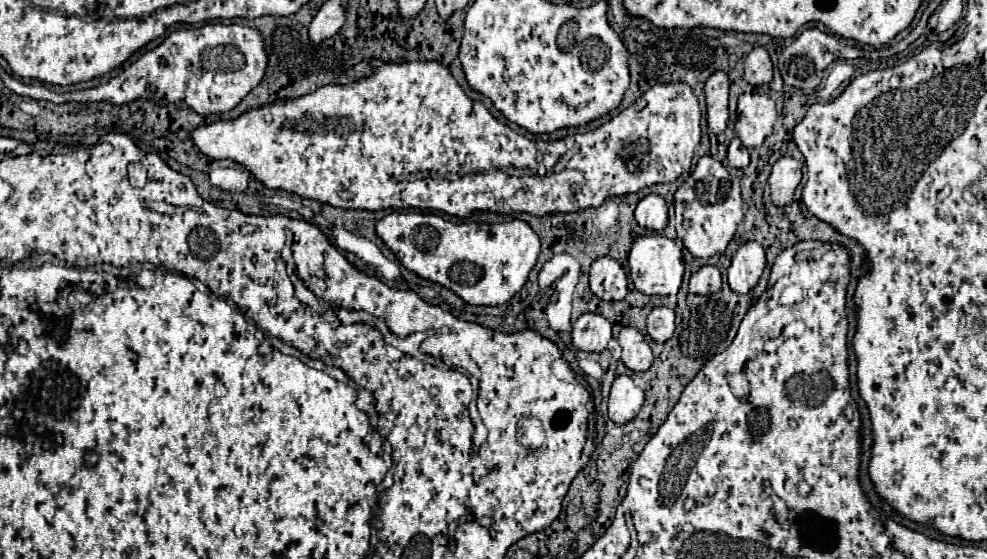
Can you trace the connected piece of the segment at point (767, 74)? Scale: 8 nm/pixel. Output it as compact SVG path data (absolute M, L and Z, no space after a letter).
M754 47L744 61L744 79L750 85L764 85L772 81L772 61L764 47Z

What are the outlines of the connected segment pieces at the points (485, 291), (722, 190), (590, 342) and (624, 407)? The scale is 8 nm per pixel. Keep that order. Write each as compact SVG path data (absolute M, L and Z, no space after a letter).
M394 211L376 223L376 235L396 255L396 259L412 273L438 283L470 305L504 305L510 301L526 283L528 273L538 261L540 241L532 233L526 221L500 221L500 223L450 223L436 213L400 213Z
M710 155L700 157L694 171L678 187L674 195L674 207L676 207L676 233L684 241L684 247L694 257L702 259L724 253L740 221L744 219L738 181L732 179L726 167Z
M584 313L572 325L572 345L580 351L604 351L612 339L610 323L596 313Z
M618 375L612 383L608 397L608 417L610 421L622 425L632 421L644 403L644 389L634 385L628 375Z

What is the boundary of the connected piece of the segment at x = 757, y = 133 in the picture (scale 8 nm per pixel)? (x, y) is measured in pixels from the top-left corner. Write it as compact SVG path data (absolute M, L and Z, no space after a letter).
M742 93L738 97L738 121L736 121L736 135L740 137L742 145L748 149L760 147L764 139L772 133L776 123L776 105L768 95Z

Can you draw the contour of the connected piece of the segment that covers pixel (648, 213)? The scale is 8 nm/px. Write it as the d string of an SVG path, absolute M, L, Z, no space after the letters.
M646 195L638 201L636 221L648 231L662 231L668 225L668 207L660 195Z

